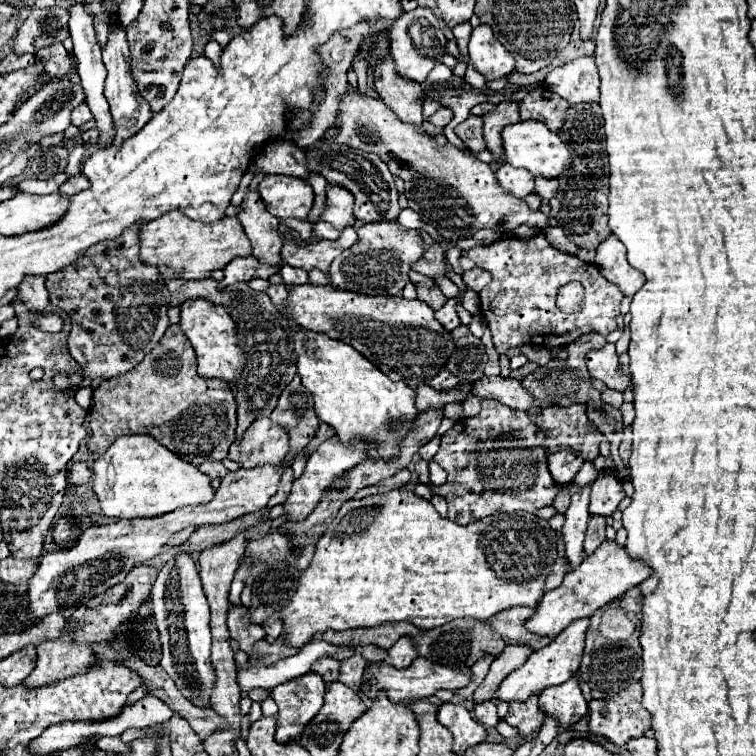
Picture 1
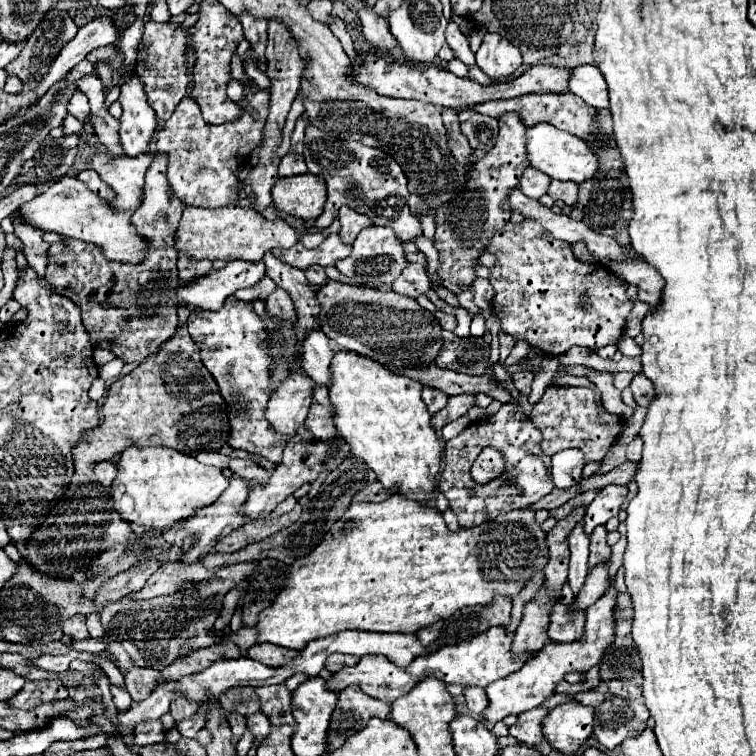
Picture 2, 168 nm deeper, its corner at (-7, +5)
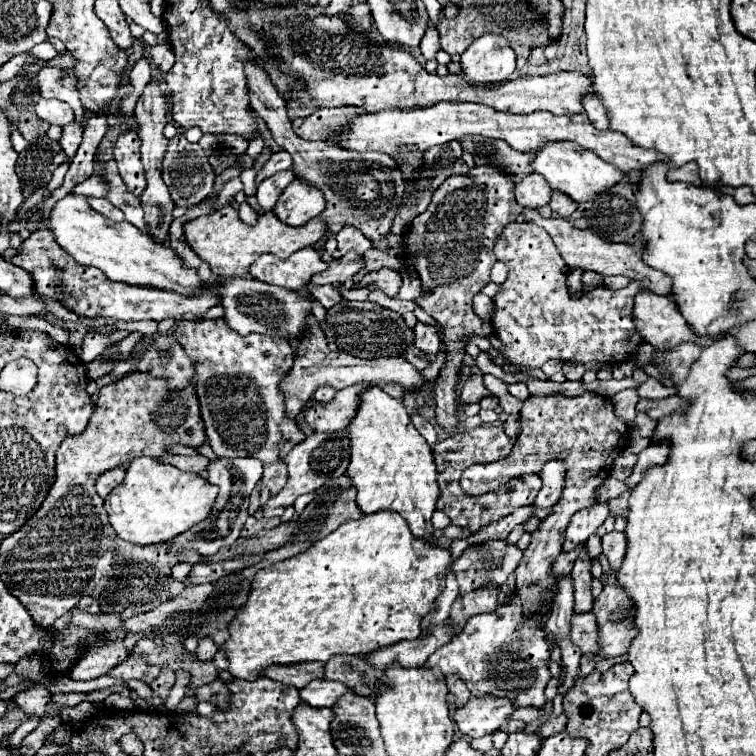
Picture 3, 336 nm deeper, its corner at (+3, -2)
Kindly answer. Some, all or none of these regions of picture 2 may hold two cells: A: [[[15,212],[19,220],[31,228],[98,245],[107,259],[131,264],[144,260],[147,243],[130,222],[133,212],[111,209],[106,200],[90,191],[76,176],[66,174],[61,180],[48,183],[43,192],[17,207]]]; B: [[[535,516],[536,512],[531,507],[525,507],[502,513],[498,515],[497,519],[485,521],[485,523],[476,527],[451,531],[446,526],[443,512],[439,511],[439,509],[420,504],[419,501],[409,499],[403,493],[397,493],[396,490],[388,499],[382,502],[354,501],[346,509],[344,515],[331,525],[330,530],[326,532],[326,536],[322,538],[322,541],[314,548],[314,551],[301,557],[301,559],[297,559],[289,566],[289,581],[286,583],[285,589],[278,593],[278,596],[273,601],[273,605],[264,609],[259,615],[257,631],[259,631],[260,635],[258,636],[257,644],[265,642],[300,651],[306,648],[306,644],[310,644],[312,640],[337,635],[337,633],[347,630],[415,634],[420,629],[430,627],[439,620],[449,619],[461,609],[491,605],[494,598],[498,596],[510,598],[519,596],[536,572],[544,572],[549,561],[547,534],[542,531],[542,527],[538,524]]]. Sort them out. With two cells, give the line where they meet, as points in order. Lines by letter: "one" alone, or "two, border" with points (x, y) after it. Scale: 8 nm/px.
A: one
B: one

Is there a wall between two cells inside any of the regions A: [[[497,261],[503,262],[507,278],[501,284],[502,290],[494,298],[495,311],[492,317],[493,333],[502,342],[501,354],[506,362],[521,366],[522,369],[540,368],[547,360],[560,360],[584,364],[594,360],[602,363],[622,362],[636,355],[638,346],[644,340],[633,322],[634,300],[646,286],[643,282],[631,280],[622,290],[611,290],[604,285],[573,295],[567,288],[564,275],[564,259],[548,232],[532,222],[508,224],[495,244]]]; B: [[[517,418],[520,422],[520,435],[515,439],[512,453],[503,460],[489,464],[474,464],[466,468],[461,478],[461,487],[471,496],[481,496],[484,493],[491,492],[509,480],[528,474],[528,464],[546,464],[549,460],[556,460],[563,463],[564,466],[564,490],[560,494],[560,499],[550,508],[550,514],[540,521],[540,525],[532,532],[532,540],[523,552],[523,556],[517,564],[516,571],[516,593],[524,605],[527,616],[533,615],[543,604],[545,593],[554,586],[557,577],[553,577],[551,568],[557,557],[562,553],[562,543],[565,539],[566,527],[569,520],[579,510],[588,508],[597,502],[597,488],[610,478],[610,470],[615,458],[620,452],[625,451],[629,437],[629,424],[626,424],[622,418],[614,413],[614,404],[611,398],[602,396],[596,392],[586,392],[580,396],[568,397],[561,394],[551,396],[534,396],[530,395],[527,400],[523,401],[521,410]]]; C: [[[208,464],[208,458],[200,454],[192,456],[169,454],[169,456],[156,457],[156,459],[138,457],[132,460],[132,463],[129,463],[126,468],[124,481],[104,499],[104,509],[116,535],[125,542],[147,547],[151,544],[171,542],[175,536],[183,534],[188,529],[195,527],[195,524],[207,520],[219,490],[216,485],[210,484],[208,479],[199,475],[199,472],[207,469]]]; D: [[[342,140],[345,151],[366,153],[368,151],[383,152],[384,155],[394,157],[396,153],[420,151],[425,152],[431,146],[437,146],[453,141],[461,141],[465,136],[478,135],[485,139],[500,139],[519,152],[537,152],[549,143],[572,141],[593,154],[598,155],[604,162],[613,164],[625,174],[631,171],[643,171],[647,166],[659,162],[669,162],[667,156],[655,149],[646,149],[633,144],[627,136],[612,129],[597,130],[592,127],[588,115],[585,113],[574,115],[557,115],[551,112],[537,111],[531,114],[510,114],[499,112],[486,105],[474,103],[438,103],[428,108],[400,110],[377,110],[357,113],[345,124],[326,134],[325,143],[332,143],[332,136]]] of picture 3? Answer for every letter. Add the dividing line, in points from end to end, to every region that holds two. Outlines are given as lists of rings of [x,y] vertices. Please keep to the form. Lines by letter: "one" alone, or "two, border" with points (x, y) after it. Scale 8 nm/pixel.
A: one
B: one
C: two, border (155, 459), (162, 463), (169, 463), (183, 471), (198, 474)
D: one

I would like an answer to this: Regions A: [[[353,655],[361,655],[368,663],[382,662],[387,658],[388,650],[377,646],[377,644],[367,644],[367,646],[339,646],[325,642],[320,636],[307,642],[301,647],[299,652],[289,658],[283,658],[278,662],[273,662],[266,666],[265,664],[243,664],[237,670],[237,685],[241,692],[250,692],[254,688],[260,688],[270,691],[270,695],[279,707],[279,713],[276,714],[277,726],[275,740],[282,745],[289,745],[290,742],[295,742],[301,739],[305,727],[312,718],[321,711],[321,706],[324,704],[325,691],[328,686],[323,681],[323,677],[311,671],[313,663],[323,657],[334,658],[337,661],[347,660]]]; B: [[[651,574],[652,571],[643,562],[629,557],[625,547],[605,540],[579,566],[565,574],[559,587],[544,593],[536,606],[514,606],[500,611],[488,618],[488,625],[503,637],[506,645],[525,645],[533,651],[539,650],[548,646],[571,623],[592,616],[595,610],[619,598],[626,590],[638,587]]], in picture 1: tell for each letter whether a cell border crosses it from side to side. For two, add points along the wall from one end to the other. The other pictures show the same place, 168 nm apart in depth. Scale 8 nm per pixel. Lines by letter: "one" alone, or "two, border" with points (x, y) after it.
A: two, border (310, 671), (277, 684), (270, 691)
B: two, border (536, 606), (534, 613), (523, 624), (540, 636), (552, 638)

